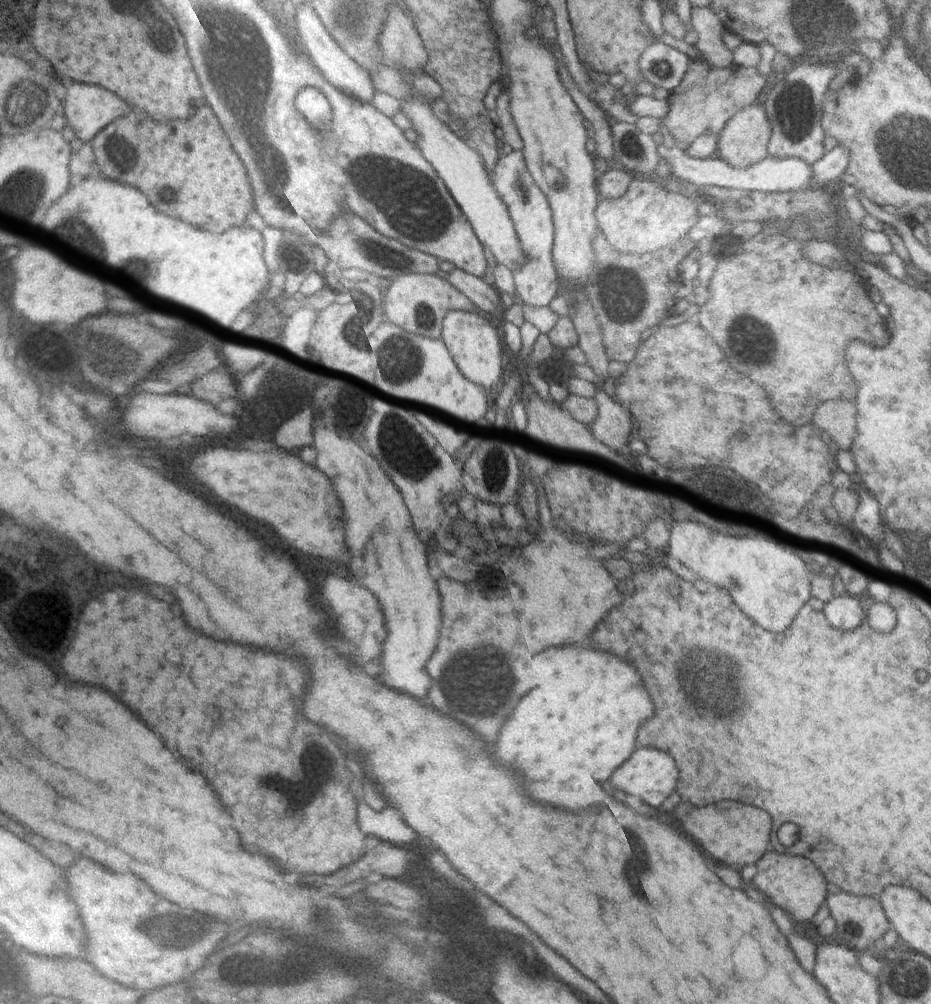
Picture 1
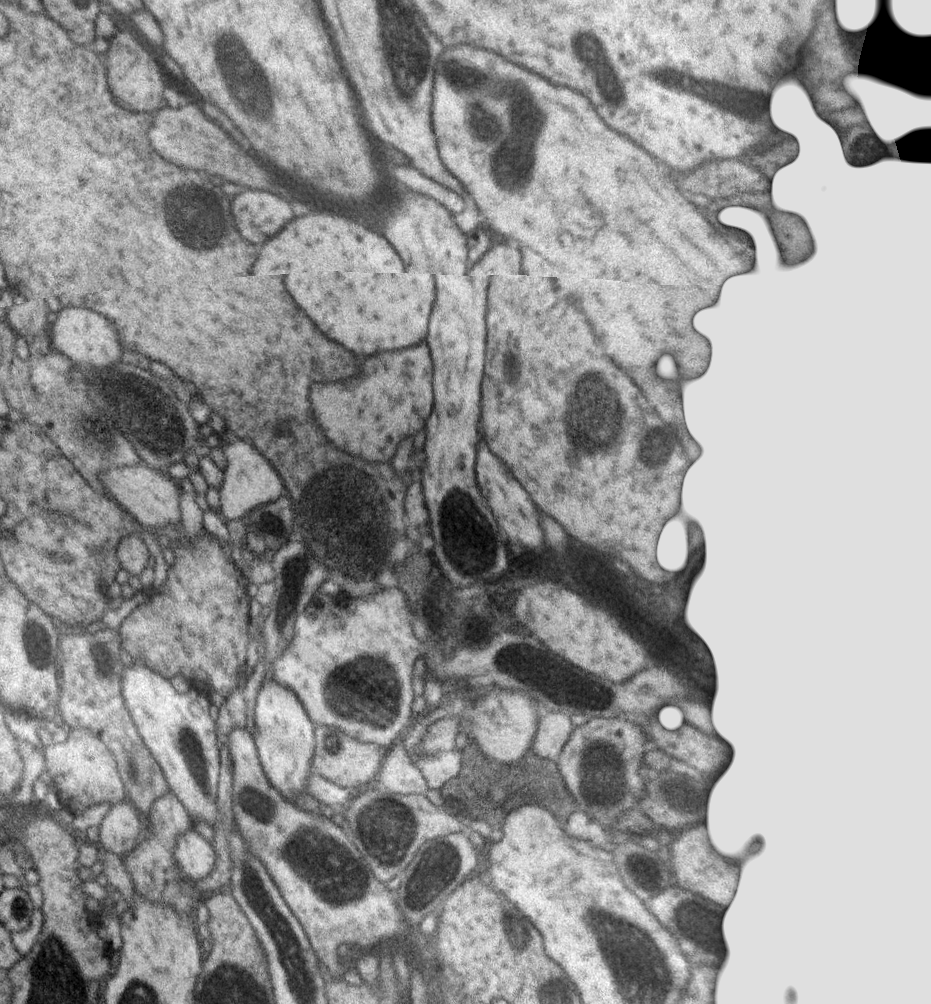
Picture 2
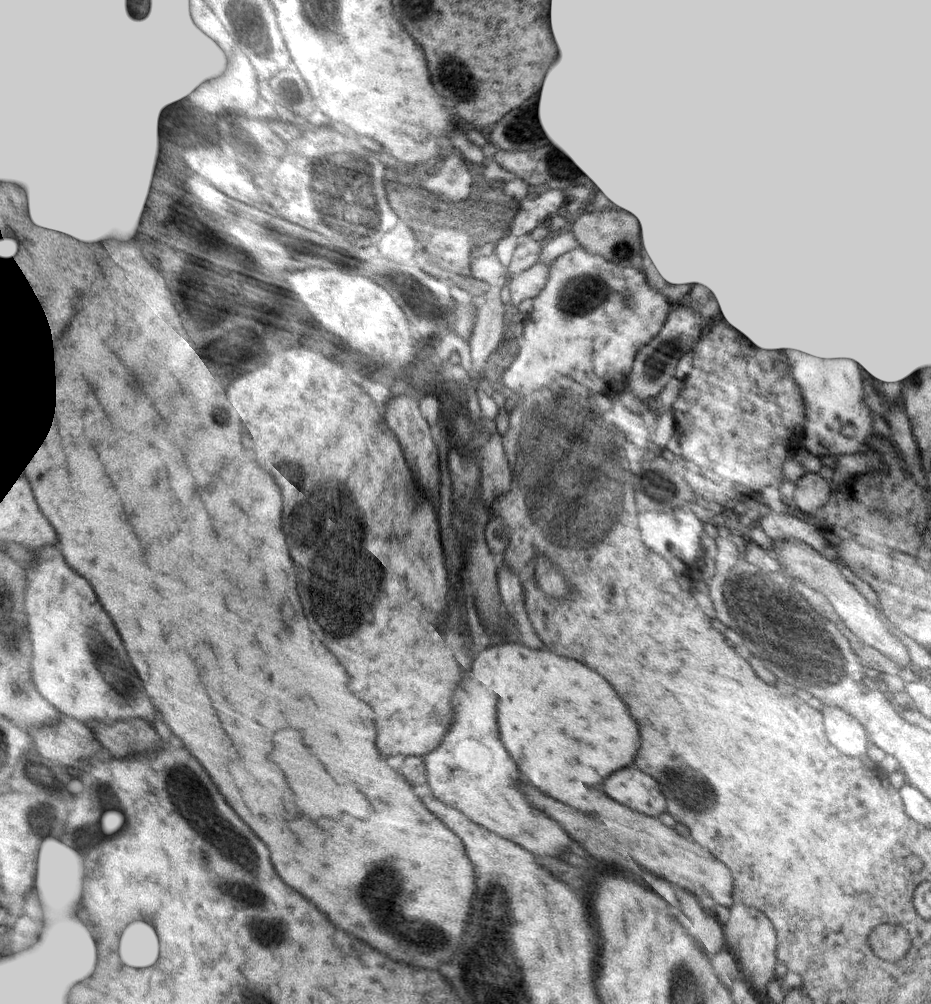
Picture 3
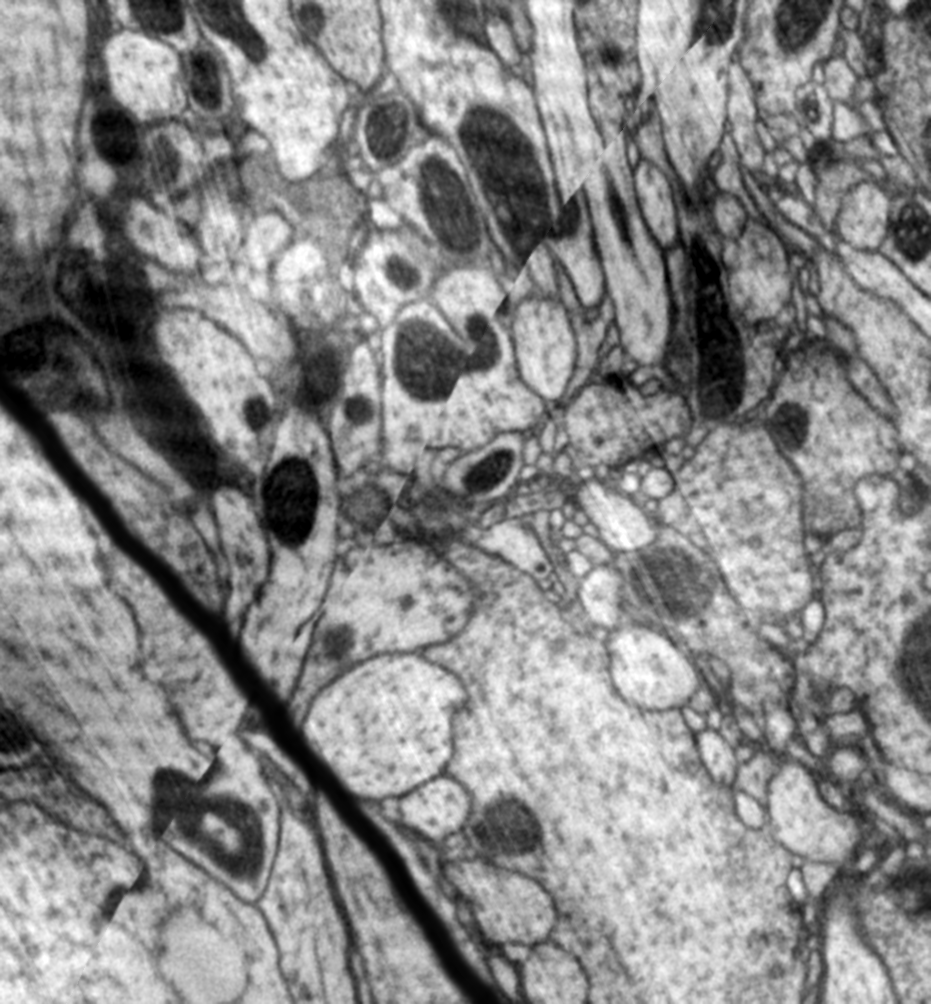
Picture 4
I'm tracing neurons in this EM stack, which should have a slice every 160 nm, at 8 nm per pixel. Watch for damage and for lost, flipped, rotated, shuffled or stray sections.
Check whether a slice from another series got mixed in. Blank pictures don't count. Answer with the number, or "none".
none

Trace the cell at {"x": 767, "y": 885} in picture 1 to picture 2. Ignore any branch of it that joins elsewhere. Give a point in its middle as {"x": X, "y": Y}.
{"x": 136, "y": 79}

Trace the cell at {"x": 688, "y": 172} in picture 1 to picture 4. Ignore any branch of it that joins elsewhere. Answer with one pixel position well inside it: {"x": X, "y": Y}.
{"x": 872, "y": 272}

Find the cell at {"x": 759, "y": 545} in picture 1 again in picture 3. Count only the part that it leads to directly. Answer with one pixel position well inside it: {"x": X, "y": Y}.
{"x": 846, "y": 733}

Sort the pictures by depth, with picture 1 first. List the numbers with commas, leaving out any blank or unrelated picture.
1, 4, 2, 3

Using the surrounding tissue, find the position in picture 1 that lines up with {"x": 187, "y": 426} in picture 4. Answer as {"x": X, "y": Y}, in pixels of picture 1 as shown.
{"x": 244, "y": 537}

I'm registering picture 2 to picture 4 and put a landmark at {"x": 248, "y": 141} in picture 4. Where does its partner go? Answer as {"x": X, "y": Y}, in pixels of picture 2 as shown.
{"x": 572, "y": 819}

